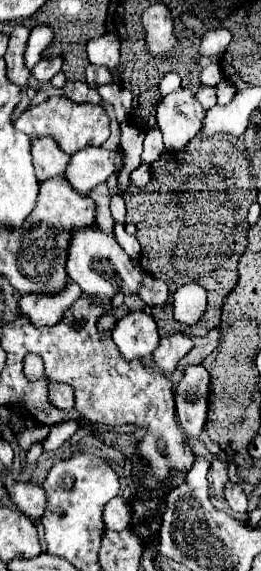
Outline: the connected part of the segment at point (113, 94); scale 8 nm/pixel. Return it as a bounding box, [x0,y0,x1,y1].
[96,84,132,124]

